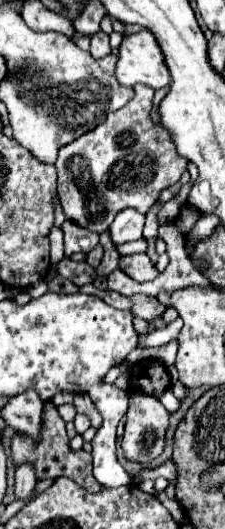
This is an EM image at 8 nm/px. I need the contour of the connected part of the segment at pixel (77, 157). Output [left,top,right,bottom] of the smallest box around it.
[55,84,187,232]

